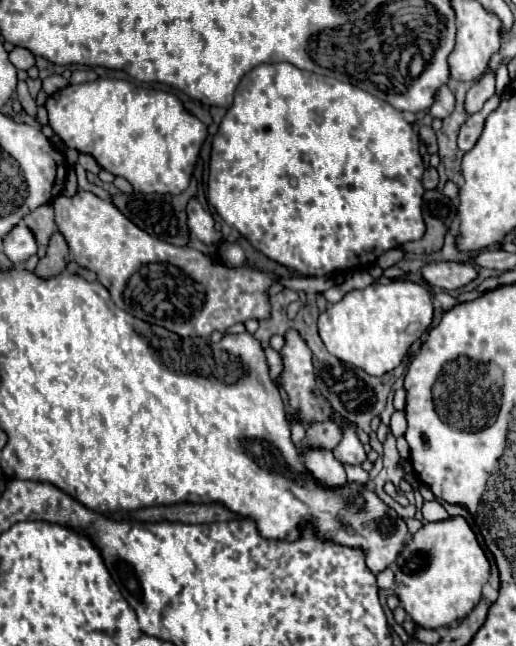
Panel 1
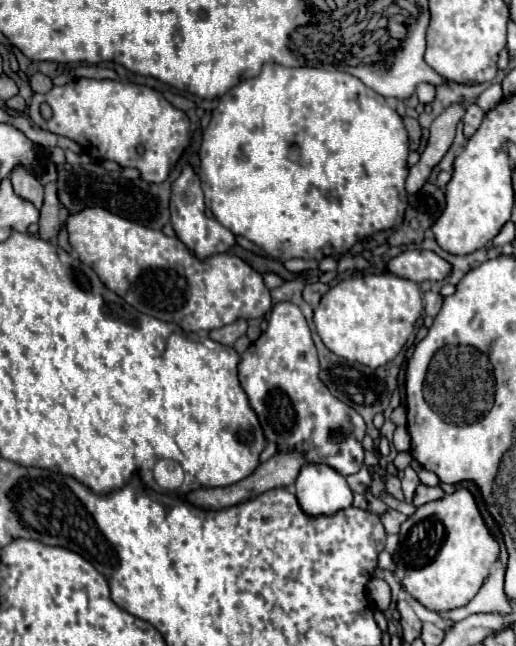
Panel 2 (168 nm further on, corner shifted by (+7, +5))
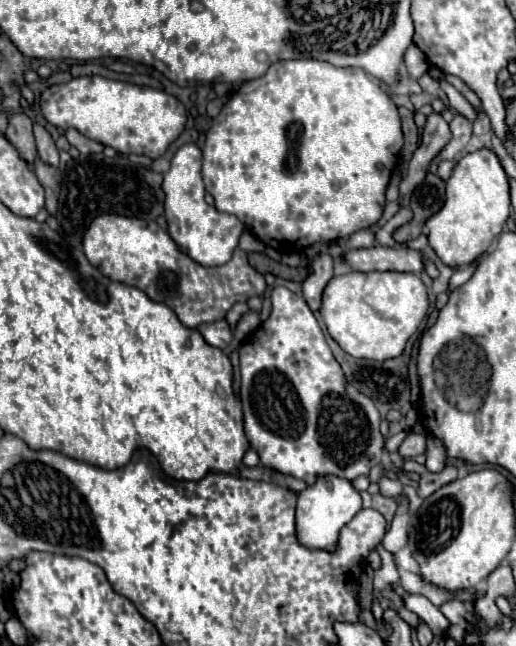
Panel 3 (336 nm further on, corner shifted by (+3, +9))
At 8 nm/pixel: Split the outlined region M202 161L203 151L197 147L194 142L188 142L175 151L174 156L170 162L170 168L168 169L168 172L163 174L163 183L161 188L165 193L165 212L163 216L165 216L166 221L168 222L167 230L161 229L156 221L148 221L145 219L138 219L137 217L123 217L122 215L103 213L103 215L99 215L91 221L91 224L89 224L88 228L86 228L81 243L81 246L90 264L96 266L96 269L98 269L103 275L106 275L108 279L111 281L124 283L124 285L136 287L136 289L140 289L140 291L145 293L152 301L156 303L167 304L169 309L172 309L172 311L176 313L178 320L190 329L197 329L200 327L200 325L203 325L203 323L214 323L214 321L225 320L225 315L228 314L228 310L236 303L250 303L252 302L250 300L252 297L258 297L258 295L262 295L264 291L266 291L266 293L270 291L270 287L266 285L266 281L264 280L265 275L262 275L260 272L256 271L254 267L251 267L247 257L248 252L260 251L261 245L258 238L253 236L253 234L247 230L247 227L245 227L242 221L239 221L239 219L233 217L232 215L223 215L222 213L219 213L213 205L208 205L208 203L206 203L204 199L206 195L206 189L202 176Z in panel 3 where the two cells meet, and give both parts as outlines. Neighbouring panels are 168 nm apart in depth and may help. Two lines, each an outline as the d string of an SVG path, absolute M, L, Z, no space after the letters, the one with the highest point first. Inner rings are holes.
M188 142L175 151L168 172L163 174L161 188L165 193L164 209L167 232L180 250L204 267L225 265L230 261L242 236L247 232L242 221L232 215L219 213L205 201L206 189L202 176L203 151Z
M103 213L103 215L95 217L86 228L81 246L90 264L96 266L96 269L106 275L108 279L136 287L152 301L167 304L169 309L176 313L178 320L190 329L197 329L203 323L225 320L228 310L236 303L250 303L252 297L258 297L264 291L266 293L270 291L270 287L266 285L264 280L265 275L250 266L247 253L260 251L261 245L258 238L249 231L242 236L230 261L227 261L225 265L212 268L200 265L186 253L183 253L167 230L161 229L156 221L138 219L137 217L123 217L111 213Z

